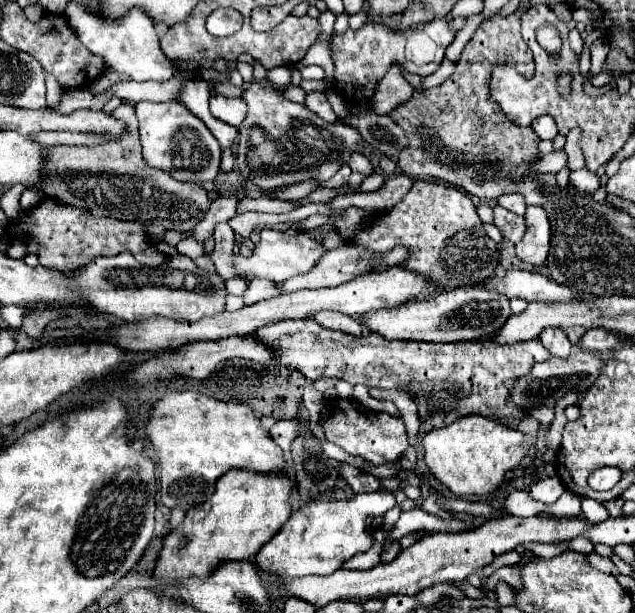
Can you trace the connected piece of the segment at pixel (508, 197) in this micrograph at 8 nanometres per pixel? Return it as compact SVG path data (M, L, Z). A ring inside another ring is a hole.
M502 194L500 198L498 198L498 204L500 206L504 206L504 208L508 208L508 210L512 210L514 214L520 214L520 216L524 216L524 212L526 212L526 202L524 202L524 196L522 194Z

